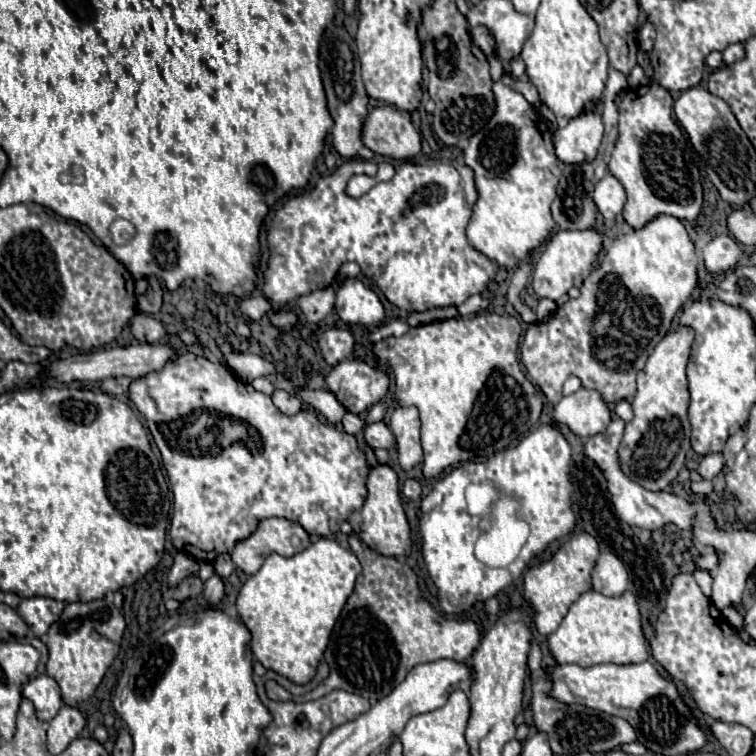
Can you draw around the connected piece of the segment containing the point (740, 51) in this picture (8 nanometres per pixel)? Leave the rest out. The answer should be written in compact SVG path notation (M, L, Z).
M740 43L728 45L728 47L724 49L724 53L722 53L722 59L724 59L724 63L726 63L726 65L730 65L730 63L738 61L740 57L744 57L744 47L742 47Z

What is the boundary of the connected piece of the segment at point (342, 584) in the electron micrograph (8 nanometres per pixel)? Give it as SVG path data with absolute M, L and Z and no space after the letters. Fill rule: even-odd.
M320 537L292 557L270 553L260 571L246 579L236 599L240 621L252 635L252 653L256 659L266 669L298 685L308 683L316 673L332 627L354 589L360 569L360 561L352 551L326 537Z

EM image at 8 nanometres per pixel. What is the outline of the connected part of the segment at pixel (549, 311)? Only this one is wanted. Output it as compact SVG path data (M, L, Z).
M540 299L540 303L538 303L536 309L536 317L538 317L538 321L542 321L542 319L554 315L556 309L558 309L558 307L556 307L554 301L550 301L550 299Z

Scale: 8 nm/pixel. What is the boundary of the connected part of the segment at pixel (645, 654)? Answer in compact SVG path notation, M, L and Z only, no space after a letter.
M586 591L574 601L558 625L548 637L548 647L558 663L576 663L580 667L592 667L600 663L642 663L649 657L649 645L642 633L641 615L637 599L630 591L618 597L606 597L596 591Z

